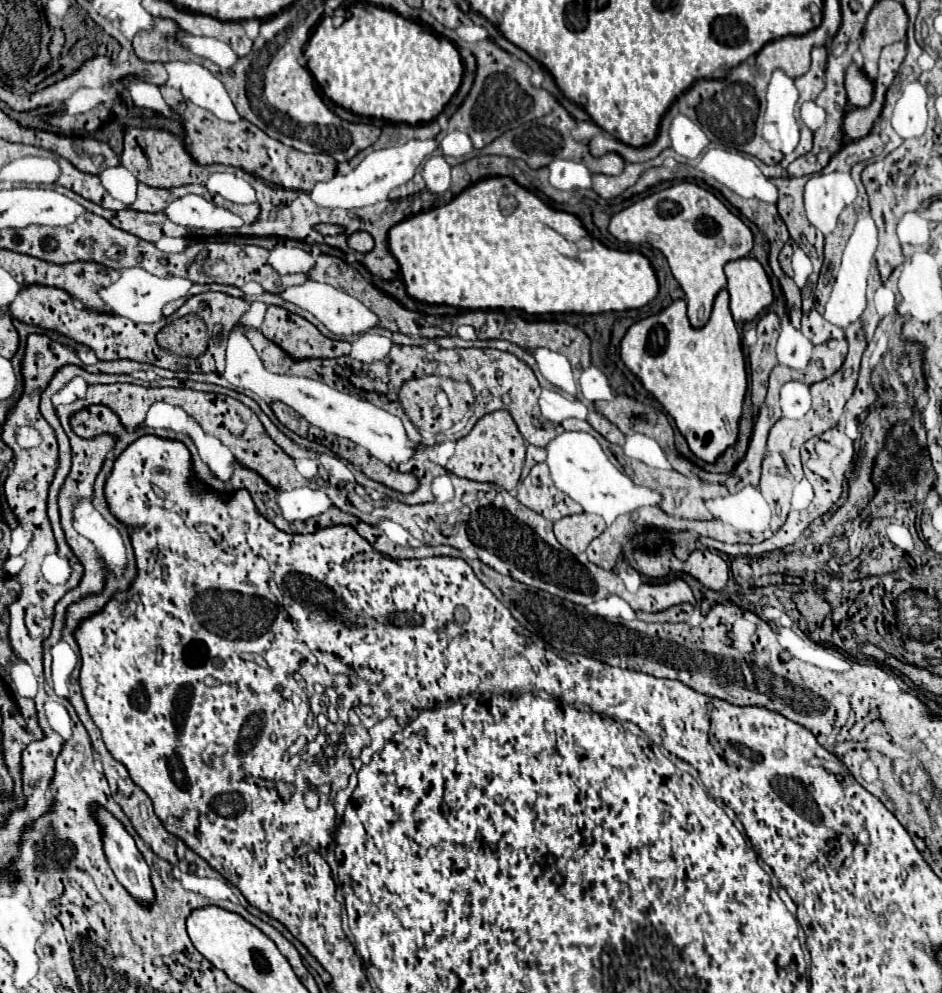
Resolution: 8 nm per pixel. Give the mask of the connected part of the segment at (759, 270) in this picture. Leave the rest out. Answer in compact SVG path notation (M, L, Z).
M742 257L728 261L724 271L728 277L726 289L730 293L730 311L736 323L750 321L758 317L760 311L770 307L774 295L770 279L758 259Z

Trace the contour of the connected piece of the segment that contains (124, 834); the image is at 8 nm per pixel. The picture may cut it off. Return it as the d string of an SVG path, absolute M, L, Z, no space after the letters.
M94 803L92 805L92 817L94 821L100 825L100 831L102 831L102 847L104 847L104 853L106 853L106 859L114 871L114 875L118 877L118 881L126 887L126 891L136 899L140 901L142 905L148 905L152 903L152 897L154 897L154 891L152 891L152 883L150 883L150 869L148 865L144 863L132 835L124 829L124 825L102 805Z

